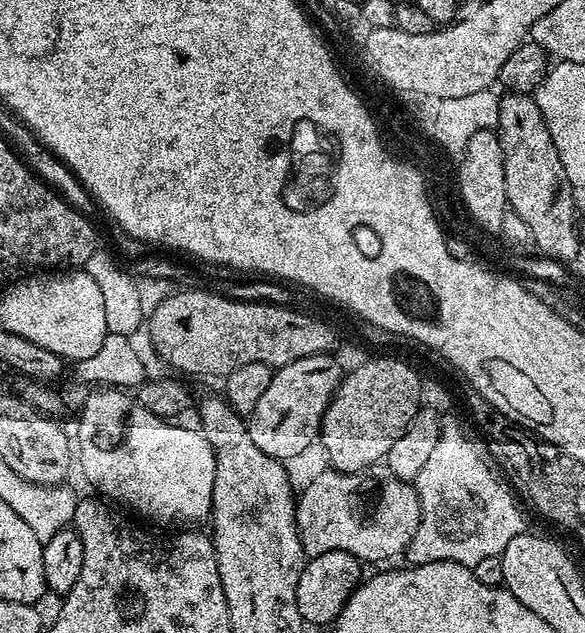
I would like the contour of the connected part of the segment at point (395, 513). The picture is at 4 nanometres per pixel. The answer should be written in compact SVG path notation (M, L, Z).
M328 469L325 472L313 483L306 484L296 501L296 528L305 556L312 559L330 550L345 550L365 564L384 563L395 555L403 556L410 541L414 541L414 533L418 533L420 502L415 486L391 476L384 491L378 489L380 503L376 512L372 517L362 517L358 501L351 491L351 483L340 479L338 471Z

